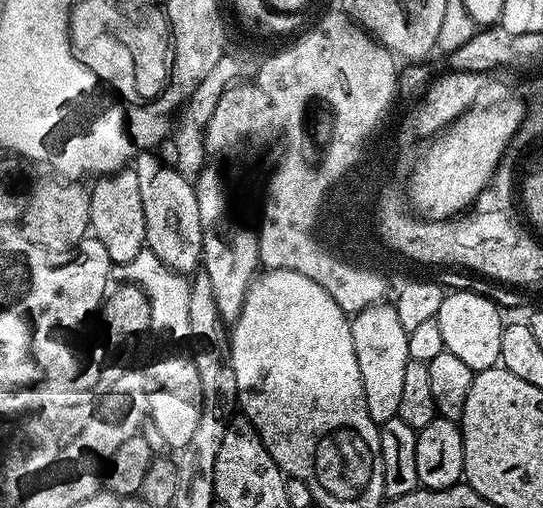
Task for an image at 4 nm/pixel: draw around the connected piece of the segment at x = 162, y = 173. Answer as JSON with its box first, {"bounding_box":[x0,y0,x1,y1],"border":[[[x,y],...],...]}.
{"bounding_box":[134,151,204,274],"border":[[[152,151],[140,154],[134,168],[138,175],[138,192],[142,195],[142,215],[146,219],[146,249],[174,272],[195,274],[201,268],[204,255],[202,219],[198,215],[195,184],[187,181],[177,166],[167,165]]]}

